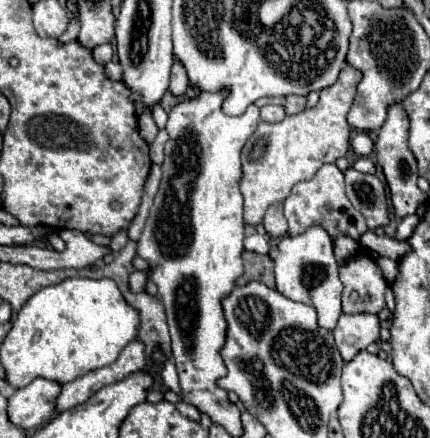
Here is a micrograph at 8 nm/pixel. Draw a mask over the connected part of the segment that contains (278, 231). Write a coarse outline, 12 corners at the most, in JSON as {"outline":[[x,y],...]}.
{"outline":[[269,206],[263,226],[271,238],[287,234],[287,220],[279,206]]}

